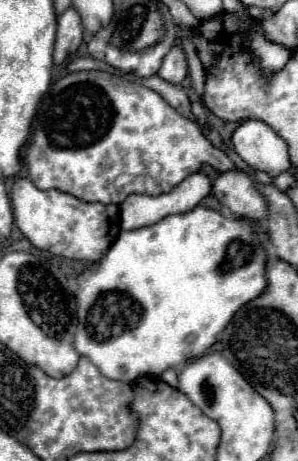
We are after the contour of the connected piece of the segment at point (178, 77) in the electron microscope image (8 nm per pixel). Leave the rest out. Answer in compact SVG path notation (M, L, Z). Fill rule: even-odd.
M172 47L170 53L164 57L164 63L158 71L158 75L168 81L168 83L174 83L174 85L180 85L184 81L188 73L188 65L186 65L186 57L184 57L184 51L180 47Z

